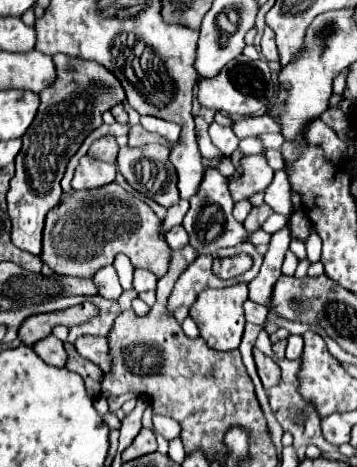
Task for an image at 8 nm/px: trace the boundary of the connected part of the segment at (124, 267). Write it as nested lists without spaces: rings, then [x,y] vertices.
[[[117,254],[113,266],[115,266],[117,274],[119,274],[121,286],[123,286],[125,290],[133,288],[133,286],[131,286],[131,280],[133,280],[133,270],[135,270],[135,268],[133,268],[133,264],[129,262],[129,258],[125,258],[125,254]]]

